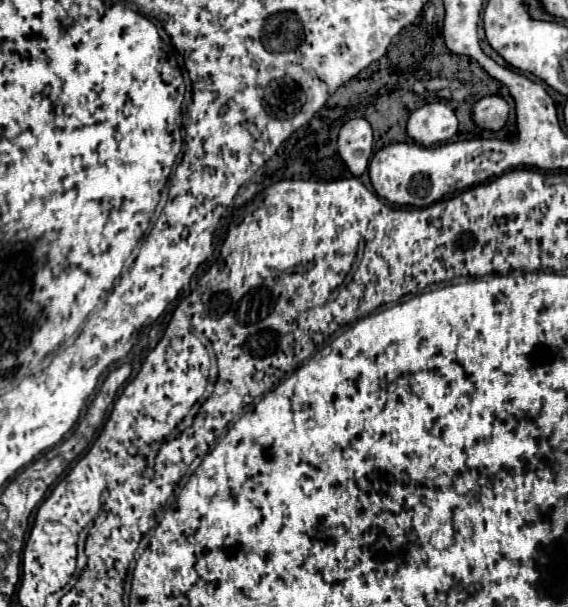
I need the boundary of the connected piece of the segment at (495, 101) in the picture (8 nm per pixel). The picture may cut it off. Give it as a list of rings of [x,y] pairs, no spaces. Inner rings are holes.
[[[484,97],[474,105],[474,119],[480,127],[498,131],[508,117],[508,103],[502,97]]]

